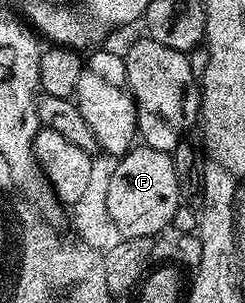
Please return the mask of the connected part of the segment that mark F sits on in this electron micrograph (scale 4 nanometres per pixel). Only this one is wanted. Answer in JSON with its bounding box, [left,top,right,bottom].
[106,144,181,239]

